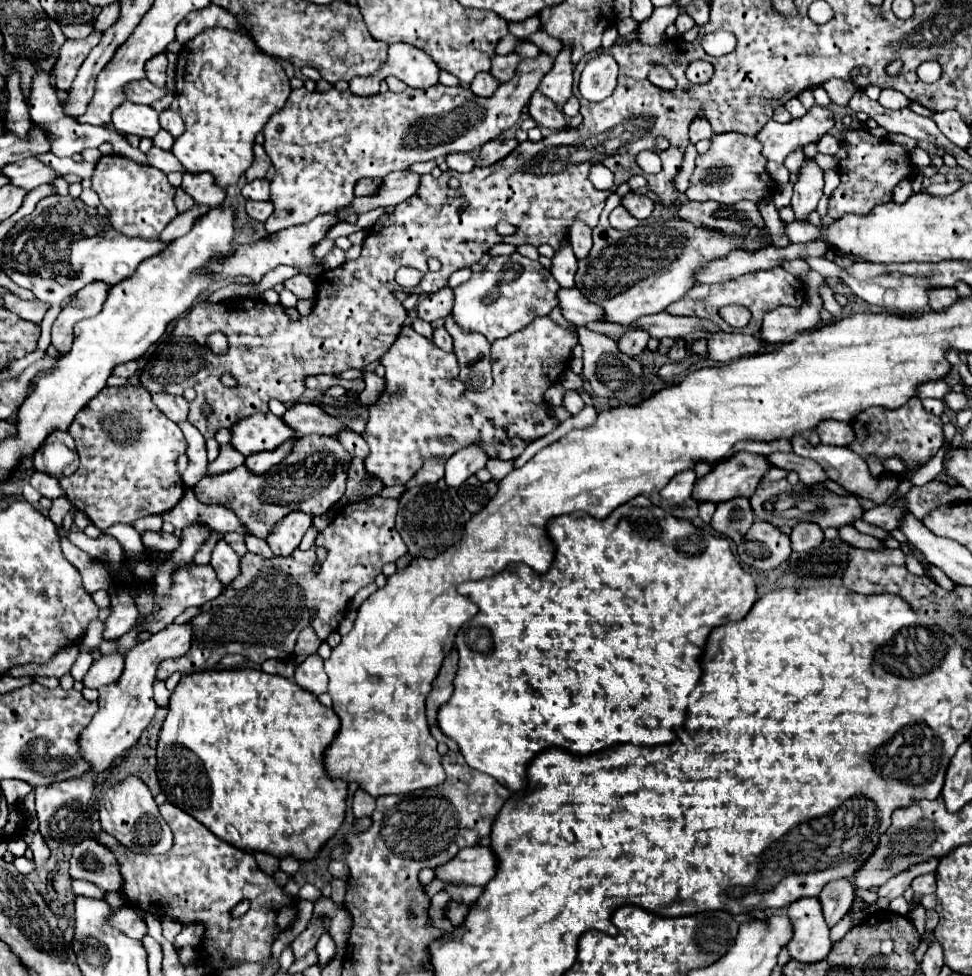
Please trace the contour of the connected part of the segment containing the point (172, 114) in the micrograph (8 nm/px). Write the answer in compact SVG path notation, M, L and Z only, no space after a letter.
M173 109L163 111L163 113L159 115L159 119L161 119L161 127L163 127L165 131L169 131L175 139L185 131L183 119L181 119L181 117L179 117L179 113L177 113L177 111L173 111Z

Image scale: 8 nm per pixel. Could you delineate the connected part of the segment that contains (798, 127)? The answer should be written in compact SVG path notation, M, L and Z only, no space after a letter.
M813 105L805 117L793 119L789 123L769 121L757 139L763 141L763 153L769 161L783 163L785 157L799 145L817 143L835 125L833 113L825 107Z

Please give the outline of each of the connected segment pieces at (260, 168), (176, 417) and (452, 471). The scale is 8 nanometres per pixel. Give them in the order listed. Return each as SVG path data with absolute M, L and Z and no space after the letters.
M255 145L255 161L253 161L253 165L251 165L251 167L245 171L247 181L263 179L269 167L271 167L271 159L267 157L267 153L265 153L263 145Z
M153 393L151 399L153 399L155 407L163 415L167 415L171 421L175 421L175 423L187 421L189 403L183 397L175 397L175 395L169 395L169 393Z
M469 445L457 451L445 463L445 483L449 487L459 487L467 477L475 475L479 469L485 467L487 455L479 449L479 445Z

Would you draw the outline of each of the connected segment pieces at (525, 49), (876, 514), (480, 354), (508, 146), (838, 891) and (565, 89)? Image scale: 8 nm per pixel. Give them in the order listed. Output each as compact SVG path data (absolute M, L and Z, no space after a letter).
M528 40L518 43L514 51L522 58L534 58L540 53L540 49Z
M883 503L883 505L875 505L875 507L867 509L865 515L863 515L863 521L871 523L871 525L877 525L877 527L883 527L887 531L895 531L901 525L903 513L907 513L907 511Z
M445 319L445 329L453 335L455 355L459 361L459 379L471 391L487 391L493 383L491 379L491 343L479 333L461 333L453 319Z
M497 139L497 141L489 141L489 145L483 145L477 157L477 165L479 167L487 167L493 165L501 159L505 159L515 147L519 145L517 139Z
M837 879L825 885L819 893L819 903L823 907L823 917L829 927L837 925L851 909L853 903L853 885L849 879Z
M565 45L555 59L553 69L541 79L541 93L545 93L553 103L563 105L571 97L573 85L573 63L571 63L571 47Z

